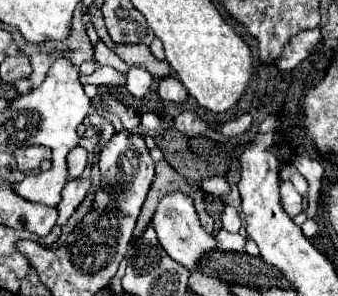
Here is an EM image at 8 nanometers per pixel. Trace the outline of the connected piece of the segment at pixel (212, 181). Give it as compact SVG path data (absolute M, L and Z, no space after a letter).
M223 176L207 178L201 188L203 188L203 192L207 192L207 194L219 198L219 200L223 200L223 192L229 192L229 184L227 184L227 180Z

